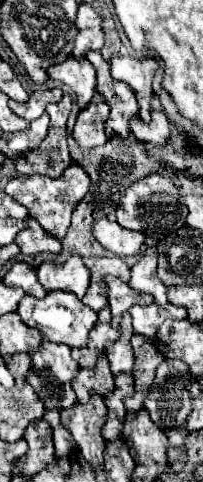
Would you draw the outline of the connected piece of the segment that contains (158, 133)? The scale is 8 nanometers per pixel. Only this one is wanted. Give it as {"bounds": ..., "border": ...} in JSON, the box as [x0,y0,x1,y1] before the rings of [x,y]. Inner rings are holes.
{"bounds":[131,97,169,147],"border":[[[157,97],[151,99],[151,123],[143,123],[141,119],[135,119],[135,123],[131,123],[131,131],[133,135],[141,141],[141,143],[153,143],[155,147],[165,147],[169,141],[169,121],[165,117],[165,111],[159,103]]]}

